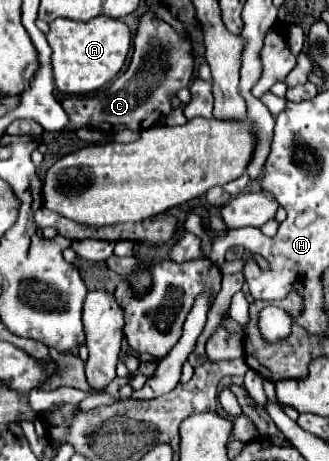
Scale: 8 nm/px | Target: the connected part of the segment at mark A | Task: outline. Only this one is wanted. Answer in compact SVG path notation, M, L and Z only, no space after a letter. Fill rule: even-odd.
M98 16L92 18L90 22L74 22L58 18L50 22L50 32L46 38L52 48L56 90L62 96L86 96L108 84L120 72L130 48L128 26L108 16Z

